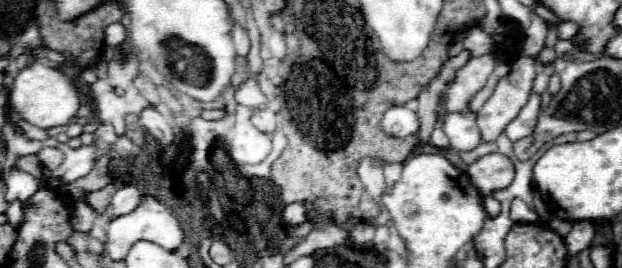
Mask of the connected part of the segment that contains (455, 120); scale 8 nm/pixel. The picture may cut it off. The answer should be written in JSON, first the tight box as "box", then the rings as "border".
{"box":[443,113,481,151],"border":[[[449,113],[443,125],[445,135],[455,151],[471,151],[481,143],[481,133],[477,129],[477,113]]]}

